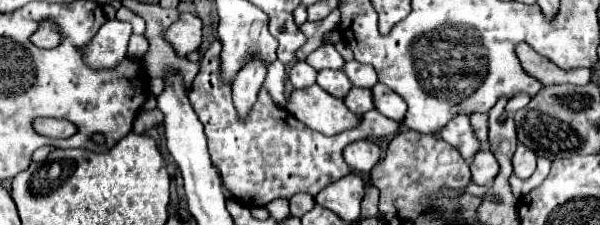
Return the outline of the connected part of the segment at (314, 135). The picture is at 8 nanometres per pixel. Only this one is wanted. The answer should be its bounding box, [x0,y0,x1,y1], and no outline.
[189,40,399,206]

